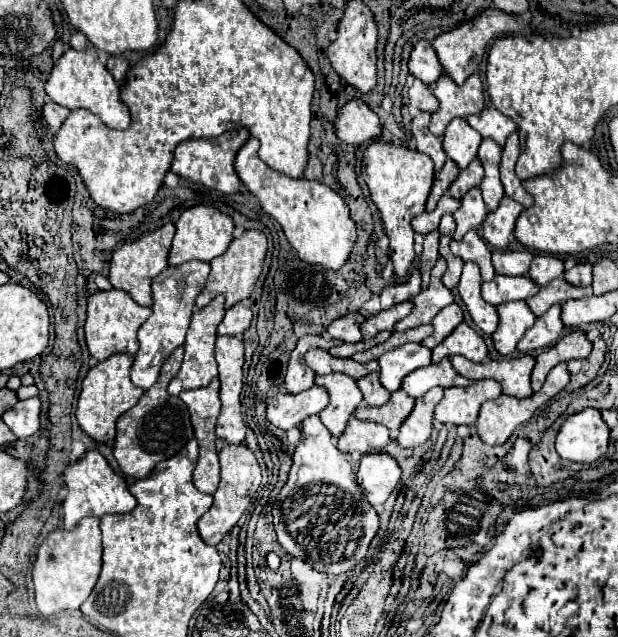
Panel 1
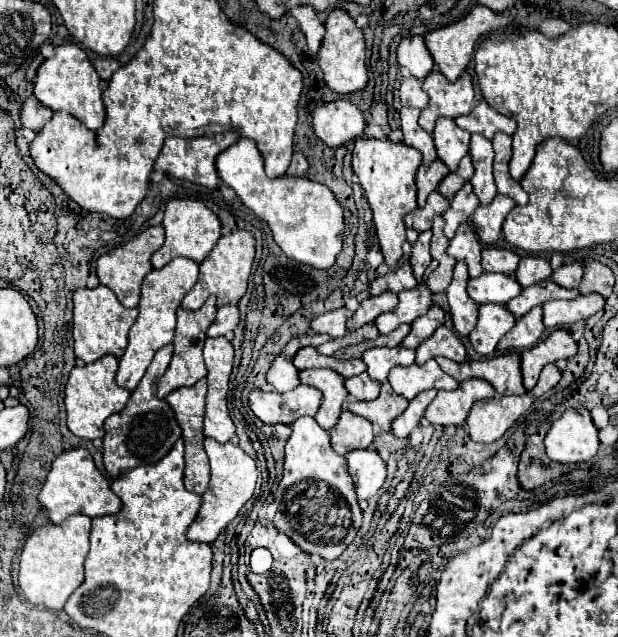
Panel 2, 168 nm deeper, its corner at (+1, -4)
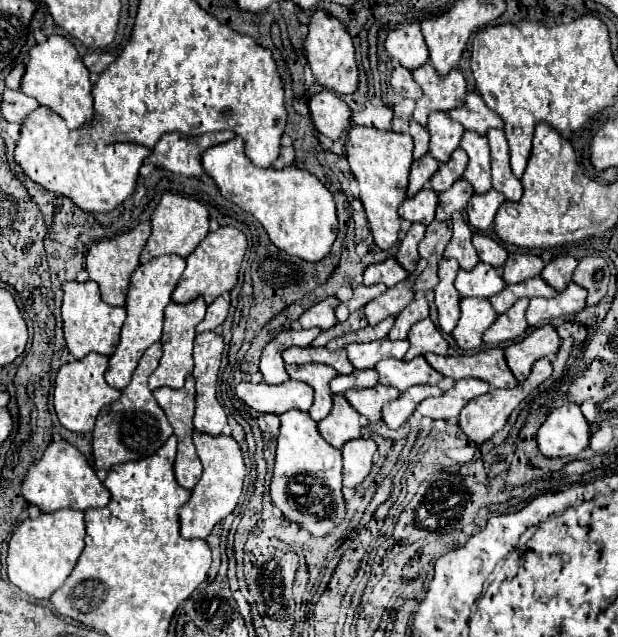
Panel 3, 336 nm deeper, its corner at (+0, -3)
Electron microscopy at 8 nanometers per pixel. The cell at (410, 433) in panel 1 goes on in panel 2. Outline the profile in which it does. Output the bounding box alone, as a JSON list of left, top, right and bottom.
[391,389,437,439]

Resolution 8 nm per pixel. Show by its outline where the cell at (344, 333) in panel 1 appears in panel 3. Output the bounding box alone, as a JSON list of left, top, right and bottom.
[298,298,340,330]

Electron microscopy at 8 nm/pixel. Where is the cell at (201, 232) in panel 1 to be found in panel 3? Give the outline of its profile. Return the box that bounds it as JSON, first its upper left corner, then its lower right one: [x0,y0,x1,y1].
[140,192,210,264]

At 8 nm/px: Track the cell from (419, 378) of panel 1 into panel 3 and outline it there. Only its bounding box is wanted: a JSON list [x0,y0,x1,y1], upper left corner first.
[376,356,444,392]

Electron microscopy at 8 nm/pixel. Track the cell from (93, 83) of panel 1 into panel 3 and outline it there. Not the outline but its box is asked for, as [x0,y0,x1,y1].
[22,34,94,130]

